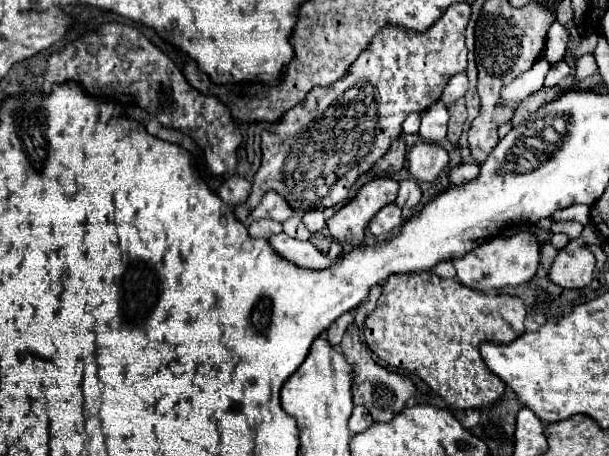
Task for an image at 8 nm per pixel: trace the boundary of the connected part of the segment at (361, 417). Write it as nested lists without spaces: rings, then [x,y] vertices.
[[[353,407],[353,413],[351,413],[351,419],[349,419],[349,431],[351,435],[357,435],[357,433],[363,433],[365,429],[369,429],[373,423],[369,411],[365,411],[365,407]]]

